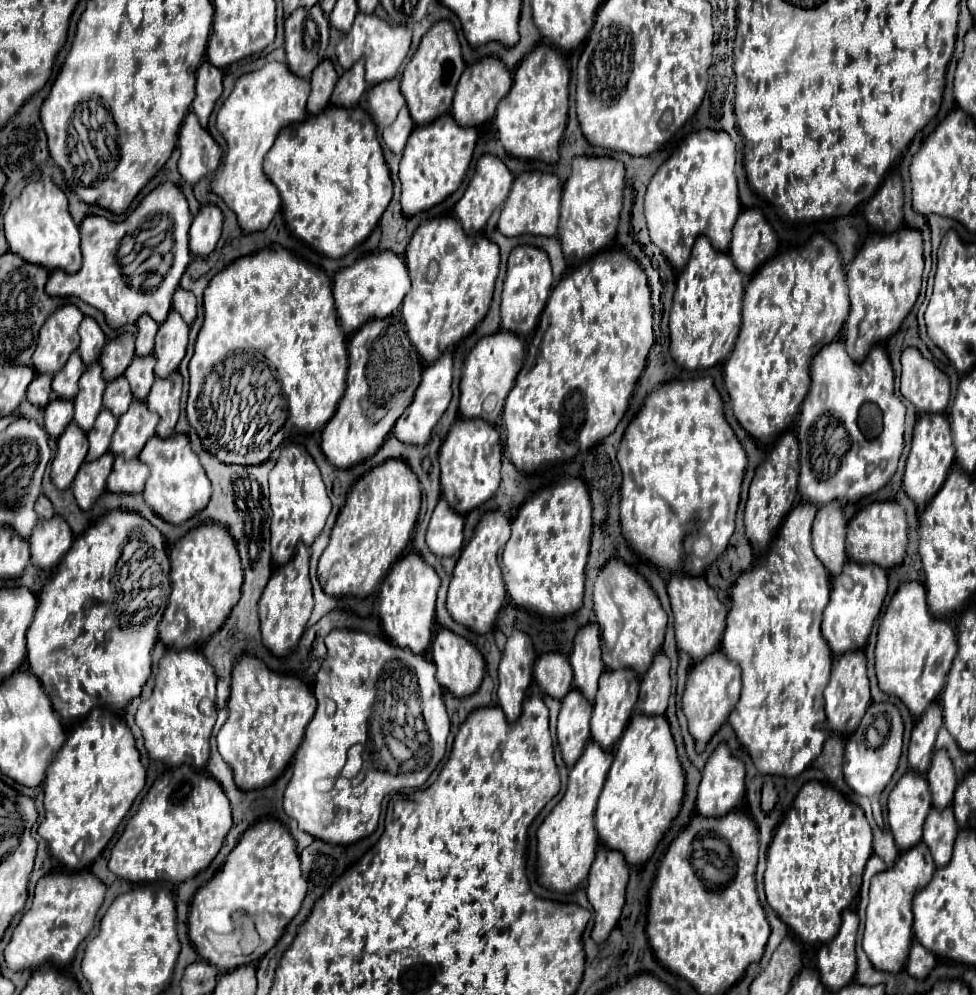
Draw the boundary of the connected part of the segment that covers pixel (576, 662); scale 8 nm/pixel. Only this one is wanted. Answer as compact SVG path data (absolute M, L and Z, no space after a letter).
M594 622L578 630L570 654L570 664L574 670L574 688L578 688L590 702L594 702L594 694L598 690L598 678L604 672L600 634Z

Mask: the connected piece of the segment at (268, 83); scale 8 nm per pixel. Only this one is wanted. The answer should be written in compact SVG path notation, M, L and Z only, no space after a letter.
M270 60L262 68L242 74L232 94L224 100L216 116L216 128L228 142L228 152L224 156L224 166L212 182L212 190L222 196L222 200L238 216L244 230L264 230L274 214L280 210L280 196L276 186L268 180L262 170L262 158L270 150L274 136L282 126L292 122L302 122L306 118L306 100L310 96L310 80L300 78L290 72L282 62Z

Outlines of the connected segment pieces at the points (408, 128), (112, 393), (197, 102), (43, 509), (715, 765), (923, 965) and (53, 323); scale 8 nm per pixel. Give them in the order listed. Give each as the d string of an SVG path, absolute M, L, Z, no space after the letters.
M402 108L398 112L398 118L390 126L386 126L382 130L382 142L394 154L402 154L402 150L404 150L404 146L408 142L408 136L412 134L412 130L414 130L414 122L412 122L412 118L408 114L408 108Z
M118 376L118 378L114 378L114 380L110 380L106 384L104 406L108 410L112 410L114 416L122 416L128 410L128 406L130 406L132 400L134 400L134 396L132 396L130 386L128 386L128 382L126 382L124 376Z
M206 60L196 72L196 98L192 102L192 108L204 128L208 126L208 118L216 106L216 100L222 94L222 76L222 70Z
M42 494L40 498L38 498L38 502L36 502L36 510L38 510L38 514L42 516L42 518L52 518L54 516L54 508L52 508L52 502Z
M720 742L708 758L698 786L696 808L704 816L722 816L744 802L744 764Z
M912 940L908 962L906 962L906 970L914 978L924 978L932 970L934 964L936 964L936 956L930 954L930 950L926 950L918 940Z
M74 304L56 308L44 322L38 334L38 346L32 356L38 374L54 374L62 368L68 356L78 348L78 324L84 314Z

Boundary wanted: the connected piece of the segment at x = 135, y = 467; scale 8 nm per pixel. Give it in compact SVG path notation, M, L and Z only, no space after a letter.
M116 456L112 474L108 476L110 492L142 492L148 478L148 466L140 458Z

